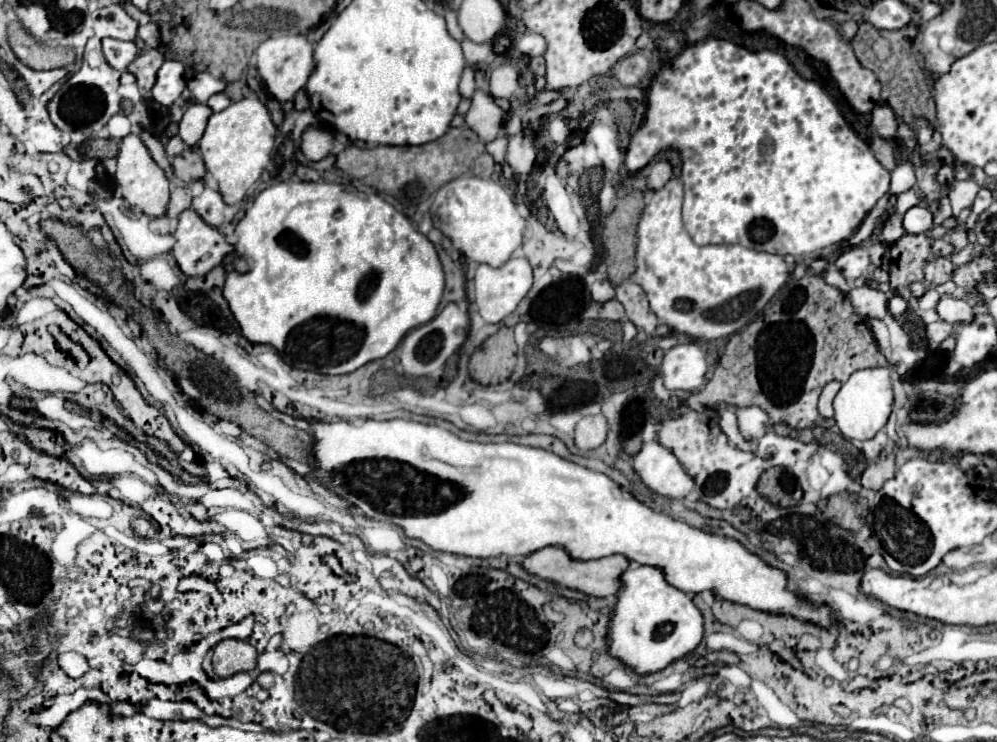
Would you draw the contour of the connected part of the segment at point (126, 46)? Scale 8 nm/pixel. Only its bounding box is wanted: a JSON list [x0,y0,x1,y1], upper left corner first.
[103,38,137,72]

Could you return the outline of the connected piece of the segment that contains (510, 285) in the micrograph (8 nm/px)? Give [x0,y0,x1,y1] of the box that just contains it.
[473,258,533,324]

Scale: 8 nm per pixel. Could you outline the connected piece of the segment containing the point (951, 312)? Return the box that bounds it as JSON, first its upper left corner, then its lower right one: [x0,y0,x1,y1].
[937,296,975,324]

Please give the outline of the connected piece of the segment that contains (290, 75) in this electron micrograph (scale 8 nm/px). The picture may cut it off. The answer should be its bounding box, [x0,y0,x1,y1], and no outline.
[255,34,315,102]

